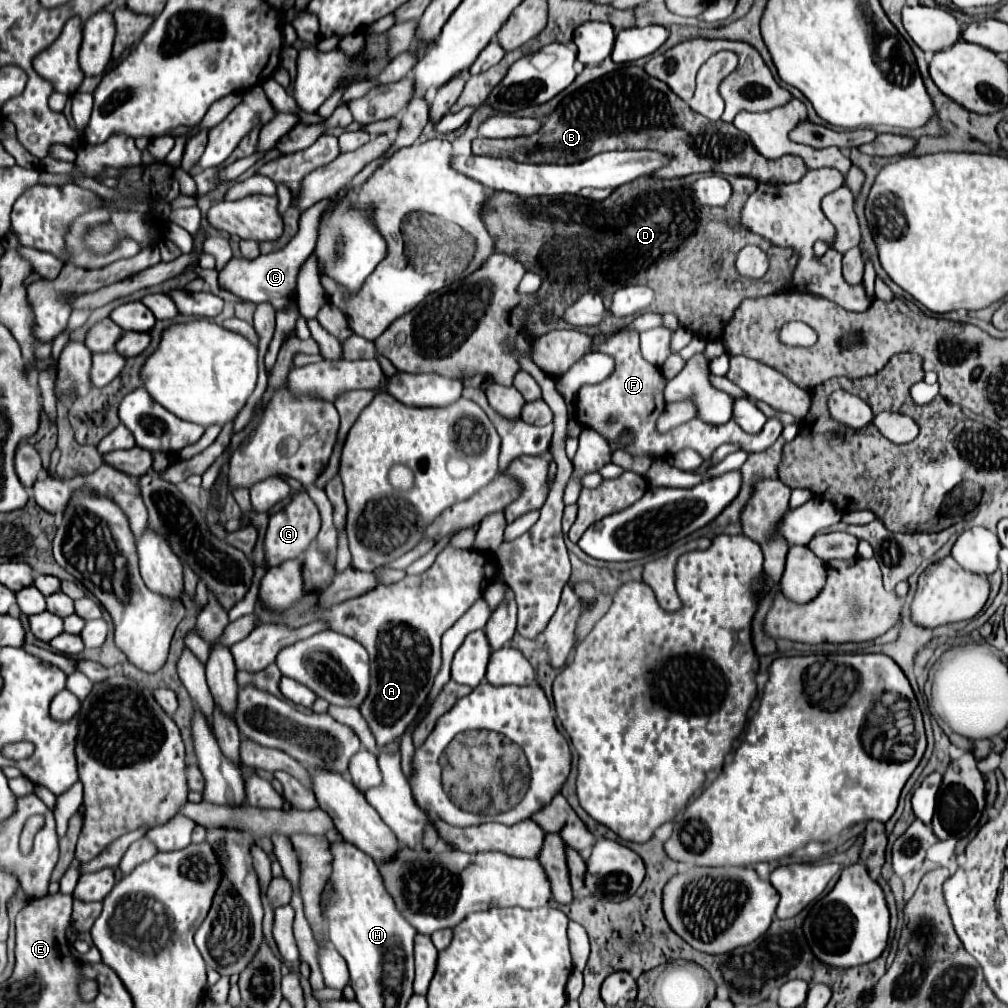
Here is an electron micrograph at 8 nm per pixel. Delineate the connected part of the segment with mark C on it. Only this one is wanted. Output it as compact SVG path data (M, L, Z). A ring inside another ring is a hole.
M322 199L322 201L314 203L310 209L302 211L302 215L300 215L300 229L298 229L296 237L294 237L284 249L280 249L280 251L276 251L276 253L270 253L270 255L260 255L260 257L254 259L254 261L248 261L248 259L230 259L230 261L218 271L218 285L220 285L220 289L224 289L224 291L228 291L228 293L232 293L232 295L236 295L236 297L240 297L240 299L244 299L244 301L250 301L250 303L272 303L276 311L284 309L284 307L290 303L292 291L296 289L296 275L298 275L300 265L302 265L302 263L308 259L308 255L314 251L314 241L318 239L318 217L322 217L322 209L326 209L326 201L330 201L330 199Z

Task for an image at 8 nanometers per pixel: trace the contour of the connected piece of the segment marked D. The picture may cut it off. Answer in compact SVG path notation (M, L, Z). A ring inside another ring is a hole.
M642 177L638 181L632 181L632 183L626 183L626 185L620 185L618 189L612 191L612 195L604 201L592 201L592 199L584 199L580 195L558 195L558 197L530 197L530 199L524 199L524 197L514 197L514 193L502 193L502 191L492 191L490 193L490 201L486 201L486 209L482 209L482 219L484 219L484 225L488 229L488 233L494 237L494 251L498 253L506 253L514 259L518 259L528 271L532 273L538 273L542 277L542 285L540 289L536 291L536 305L530 309L528 317L526 317L526 329L530 329L530 333L534 333L534 337L540 337L552 329L570 329L572 325L564 323L562 321L562 313L566 307L570 307L582 293L598 293L602 295L604 299L604 305L606 309L610 309L610 303L612 303L612 295L614 291L618 291L620 287L626 287L626 285L646 285L654 291L654 301L652 305L648 307L650 311L654 313L674 313L678 317L678 321L682 321L682 327L686 327L690 333L694 333L696 337L702 337L706 341L714 341L722 335L722 329L730 323L730 317L734 315L734 309L738 309L738 305L746 299L746 297L764 297L764 295L770 295L770 293L778 293L782 291L782 285L786 285L786 281L790 281L790 273L794 271L794 261L798 261L798 253L794 253L794 249L776 249L774 245L768 245L768 241L762 241L762 237L754 237L754 233L750 233L748 229L742 229L742 225L738 225L738 211L742 211L742 205L746 203L746 199L752 195L752 191L756 189L756 181L750 179L750 177L726 177L732 185L732 199L730 199L730 205L724 205L722 209L700 209L698 203L694 199L690 199L690 177L682 177L682 179L658 179L658 177ZM744 245L758 245L760 249L764 249L770 257L770 269L768 273L762 277L762 279L748 279L748 277L742 277L738 271L736 271L736 255L738 251L744 247ZM538 305L542 305L546 311L550 311L552 315L556 315L556 321L554 323L540 323L538 325L538 317L540 317L540 309Z

